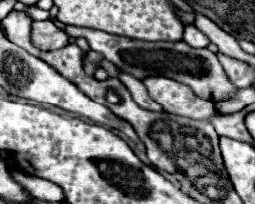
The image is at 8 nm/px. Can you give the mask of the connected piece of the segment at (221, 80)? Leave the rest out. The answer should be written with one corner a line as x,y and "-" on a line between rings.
67,26
65,28
67,36
85,36
91,50
103,54
107,60
111,60
115,66
119,66
123,72
143,80
145,76
159,74
173,78
177,82
183,82
193,88
193,92
205,100
211,102
221,102
225,100
231,92
237,92
235,84
225,76
225,70
221,68
221,62
209,48
193,48
187,42
145,42
145,40
135,40
135,38
125,38
101,30
91,30
91,28
77,28
77,26

